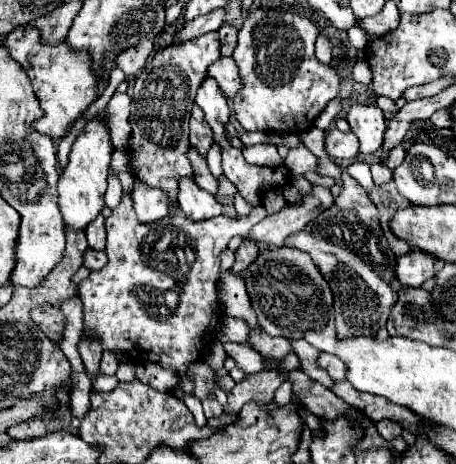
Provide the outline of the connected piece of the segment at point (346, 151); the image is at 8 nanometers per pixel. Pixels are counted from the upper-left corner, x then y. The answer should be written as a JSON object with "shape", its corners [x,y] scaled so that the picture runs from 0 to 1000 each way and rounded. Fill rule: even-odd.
{"shape":[[[724,280],[711,293],[711,310],[715,310],[715,332],[724,341],[737,345],[768,345],[785,336],[785,306],[776,297],[772,284],[746,284],[746,280]]]}

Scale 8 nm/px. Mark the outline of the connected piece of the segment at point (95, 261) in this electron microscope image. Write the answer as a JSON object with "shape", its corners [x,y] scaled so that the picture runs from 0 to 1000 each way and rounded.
{"shape":[[[193,534],[184,543],[184,573],[193,582],[219,582],[228,569],[232,569],[232,547],[228,543],[211,543],[202,534]]]}

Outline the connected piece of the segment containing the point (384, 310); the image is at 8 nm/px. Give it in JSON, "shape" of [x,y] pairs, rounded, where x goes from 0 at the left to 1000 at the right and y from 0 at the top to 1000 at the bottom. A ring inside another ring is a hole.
{"shape":[[[662,496],[627,513],[627,530],[654,530],[658,539],[675,543],[693,573],[702,573],[702,586],[728,616],[732,642],[737,642],[737,707],[746,724],[789,724],[789,720],[825,720],[851,690],[860,659],[873,647],[868,625],[838,603],[807,569],[798,569],[776,543],[719,526],[711,513],[693,513],[689,504]]]}

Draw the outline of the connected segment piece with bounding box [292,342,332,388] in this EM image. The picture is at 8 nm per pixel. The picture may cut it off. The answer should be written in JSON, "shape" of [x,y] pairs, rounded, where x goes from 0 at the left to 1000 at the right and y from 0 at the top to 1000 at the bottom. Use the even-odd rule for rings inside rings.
{"shape":[[[640,737],[640,750],[645,750],[645,759],[658,767],[662,793],[671,797],[671,806],[675,806],[680,815],[689,815],[693,823],[711,828],[715,836],[724,836],[724,832],[728,832],[728,815],[724,815],[711,797],[702,797],[702,793],[693,789],[693,772],[697,772],[702,759],[697,759],[689,746],[675,746],[675,737]]]}

